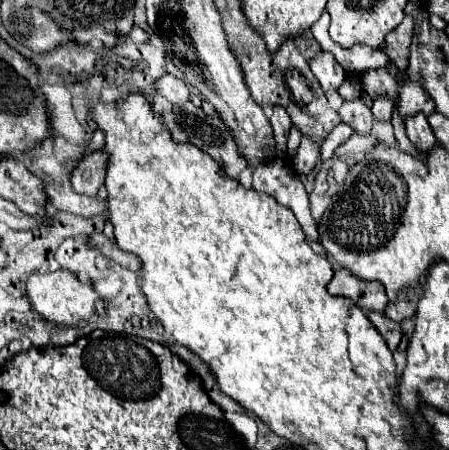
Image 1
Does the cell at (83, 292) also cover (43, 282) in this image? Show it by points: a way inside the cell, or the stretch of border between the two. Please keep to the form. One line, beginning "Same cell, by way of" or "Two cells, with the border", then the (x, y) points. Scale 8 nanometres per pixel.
Same cell, by way of (74, 293)

